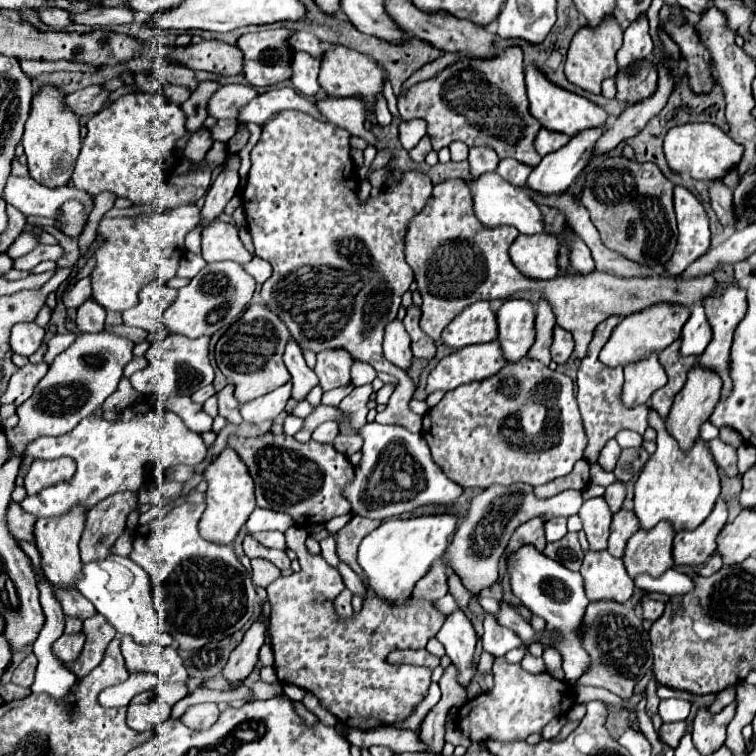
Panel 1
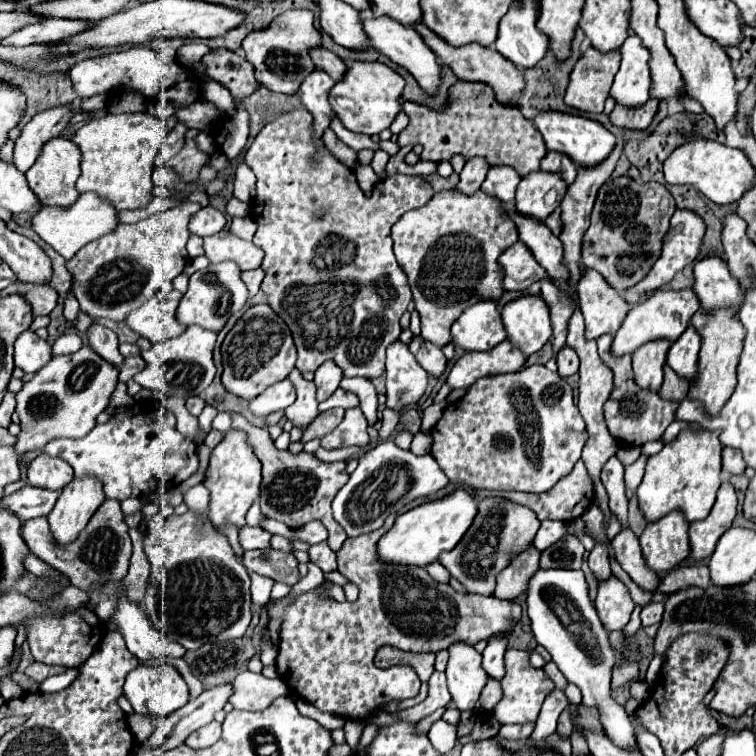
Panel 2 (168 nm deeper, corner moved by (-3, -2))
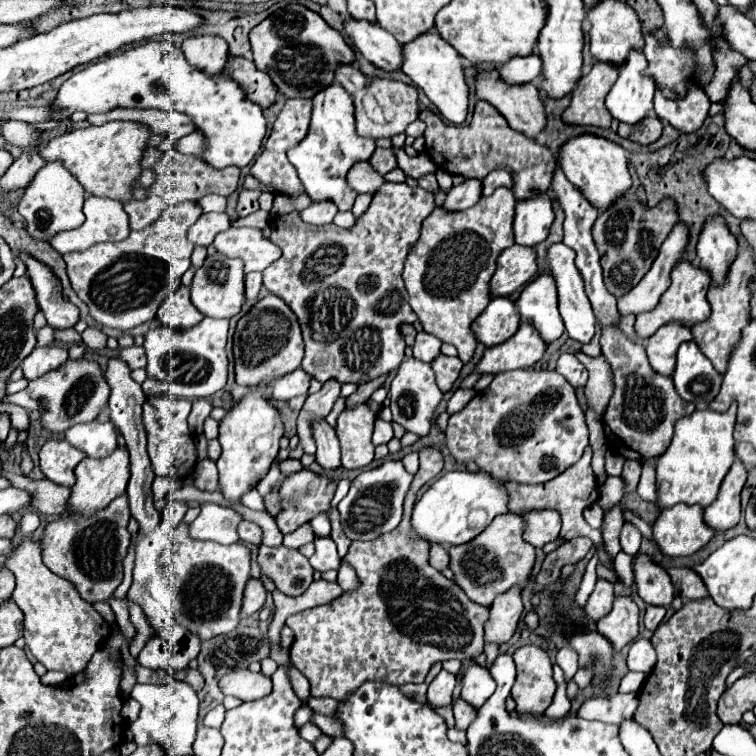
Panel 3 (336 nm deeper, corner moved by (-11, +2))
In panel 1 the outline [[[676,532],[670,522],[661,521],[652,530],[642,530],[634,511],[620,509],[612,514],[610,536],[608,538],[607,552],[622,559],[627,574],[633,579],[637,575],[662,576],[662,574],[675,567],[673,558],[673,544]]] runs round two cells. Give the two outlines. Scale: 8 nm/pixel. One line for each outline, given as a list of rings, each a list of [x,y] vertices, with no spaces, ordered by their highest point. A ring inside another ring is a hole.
[[[625,509],[616,511],[616,514],[612,514],[607,552],[622,559],[627,541],[639,529],[639,521],[634,511]]]
[[[666,521],[658,522],[652,530],[637,530],[627,541],[622,558],[626,572],[631,579],[641,574],[654,577],[662,576],[665,571],[675,567],[672,553],[675,535],[673,525]]]

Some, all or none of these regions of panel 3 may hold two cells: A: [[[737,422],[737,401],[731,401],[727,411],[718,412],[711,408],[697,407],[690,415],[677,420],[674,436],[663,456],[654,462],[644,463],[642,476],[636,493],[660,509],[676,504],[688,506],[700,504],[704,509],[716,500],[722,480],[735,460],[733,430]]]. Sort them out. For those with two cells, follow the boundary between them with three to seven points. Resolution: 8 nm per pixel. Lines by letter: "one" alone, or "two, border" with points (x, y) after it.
A: two, border (654, 462), (654, 483), (658, 505)

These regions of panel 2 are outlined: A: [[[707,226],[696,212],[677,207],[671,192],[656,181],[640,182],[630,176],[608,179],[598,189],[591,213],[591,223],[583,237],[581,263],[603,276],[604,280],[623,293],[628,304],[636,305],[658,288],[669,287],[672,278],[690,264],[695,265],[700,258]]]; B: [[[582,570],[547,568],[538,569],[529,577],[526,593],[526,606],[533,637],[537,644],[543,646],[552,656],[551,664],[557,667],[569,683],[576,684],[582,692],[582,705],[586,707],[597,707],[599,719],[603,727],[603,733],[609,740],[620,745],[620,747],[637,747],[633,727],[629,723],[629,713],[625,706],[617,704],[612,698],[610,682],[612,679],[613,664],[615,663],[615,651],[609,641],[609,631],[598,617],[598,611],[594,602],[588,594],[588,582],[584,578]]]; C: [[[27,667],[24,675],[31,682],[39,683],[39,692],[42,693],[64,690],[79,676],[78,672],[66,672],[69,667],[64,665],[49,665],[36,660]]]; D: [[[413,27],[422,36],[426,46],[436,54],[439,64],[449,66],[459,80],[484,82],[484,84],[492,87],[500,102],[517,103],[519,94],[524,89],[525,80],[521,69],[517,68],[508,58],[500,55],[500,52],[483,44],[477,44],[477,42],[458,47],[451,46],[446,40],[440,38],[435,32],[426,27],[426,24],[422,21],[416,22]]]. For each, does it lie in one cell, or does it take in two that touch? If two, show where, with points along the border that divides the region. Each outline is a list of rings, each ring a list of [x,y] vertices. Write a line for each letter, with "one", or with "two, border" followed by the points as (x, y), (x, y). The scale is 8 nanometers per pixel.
A: two, border (676, 206), (669, 219), (669, 228), (663, 238), (659, 257), (647, 274), (623, 293)
B: one
C: two, border (66, 672), (60, 671), (48, 675), (38, 682)
D: one

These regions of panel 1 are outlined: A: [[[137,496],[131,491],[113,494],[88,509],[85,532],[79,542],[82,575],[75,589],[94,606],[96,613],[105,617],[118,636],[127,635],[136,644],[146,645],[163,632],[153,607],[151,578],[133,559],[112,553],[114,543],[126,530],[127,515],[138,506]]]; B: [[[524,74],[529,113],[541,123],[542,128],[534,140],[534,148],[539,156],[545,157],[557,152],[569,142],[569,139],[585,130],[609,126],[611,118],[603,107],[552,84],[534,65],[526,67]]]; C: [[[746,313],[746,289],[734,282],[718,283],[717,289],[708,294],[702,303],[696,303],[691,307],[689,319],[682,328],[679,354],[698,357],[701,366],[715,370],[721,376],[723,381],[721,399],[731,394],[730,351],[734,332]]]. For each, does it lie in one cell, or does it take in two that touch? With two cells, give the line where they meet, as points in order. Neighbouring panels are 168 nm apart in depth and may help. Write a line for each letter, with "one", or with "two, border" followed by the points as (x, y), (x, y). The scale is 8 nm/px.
A: two, border (112, 553), (107, 557), (97, 558), (83, 565)
B: two, border (542, 129), (564, 133), (569, 138)
C: two, border (702, 303), (701, 307), (705, 320), (711, 330), (711, 338), (699, 357)

